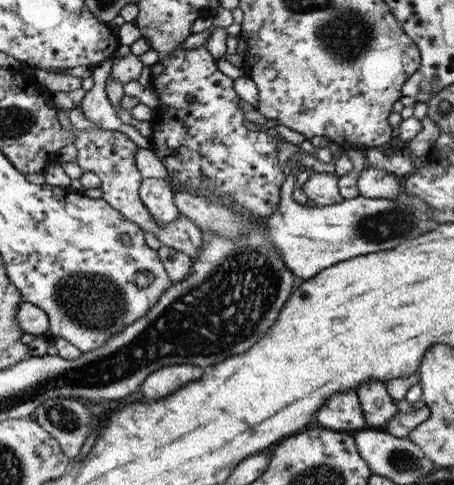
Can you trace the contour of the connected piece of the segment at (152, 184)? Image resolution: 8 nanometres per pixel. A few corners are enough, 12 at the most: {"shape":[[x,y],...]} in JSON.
{"shape":[[141,178],[138,196],[157,225],[178,216],[174,185]]}

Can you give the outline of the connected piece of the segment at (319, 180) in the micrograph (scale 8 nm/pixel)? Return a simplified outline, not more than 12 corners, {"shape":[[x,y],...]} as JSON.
{"shape":[[311,173],[301,189],[317,206],[341,202],[335,173]]}

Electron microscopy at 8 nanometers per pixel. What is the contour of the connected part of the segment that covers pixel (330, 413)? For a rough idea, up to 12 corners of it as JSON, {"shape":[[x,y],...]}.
{"shape":[[355,392],[333,394],[314,415],[323,428],[366,427]]}

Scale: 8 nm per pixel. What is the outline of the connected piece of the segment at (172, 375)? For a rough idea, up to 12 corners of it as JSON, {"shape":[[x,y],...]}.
{"shape":[[165,366],[141,382],[144,400],[173,393],[199,378],[199,366]]}

